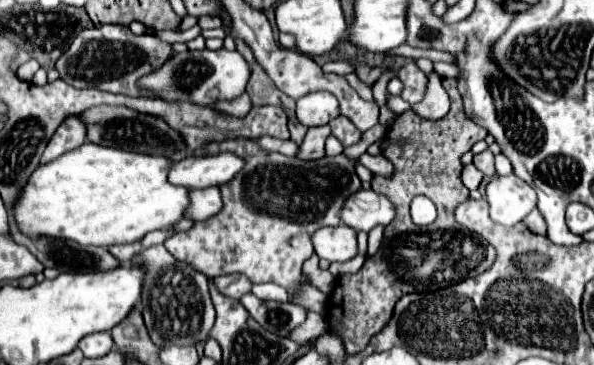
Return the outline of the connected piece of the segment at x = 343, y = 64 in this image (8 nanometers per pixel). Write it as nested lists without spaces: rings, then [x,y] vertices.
[[[329,61],[322,66],[325,73],[335,73],[345,76],[354,72],[354,68],[346,61]]]

